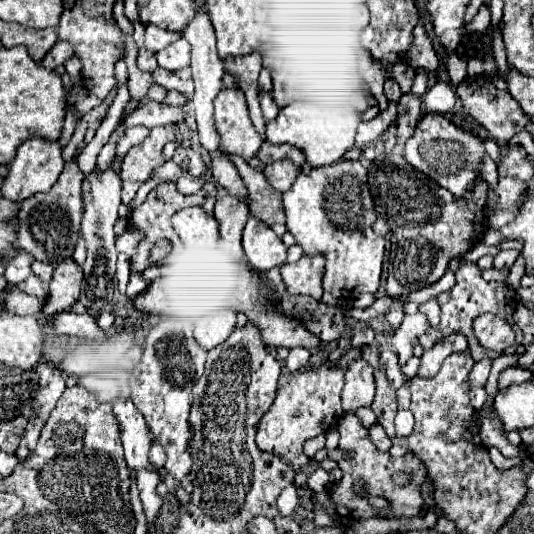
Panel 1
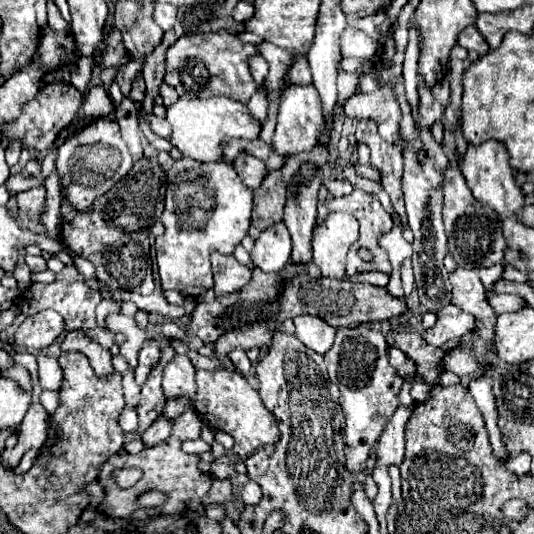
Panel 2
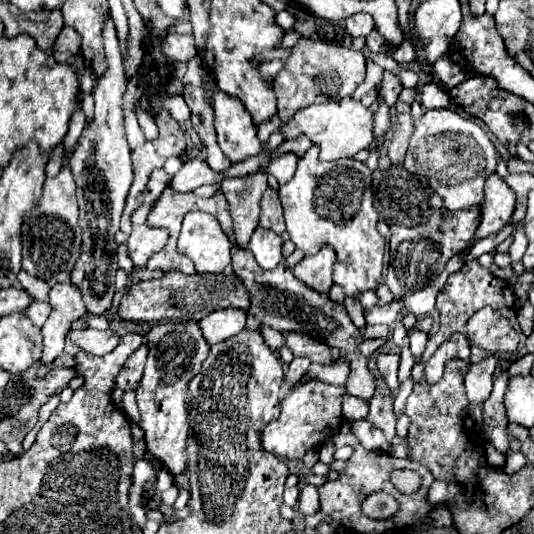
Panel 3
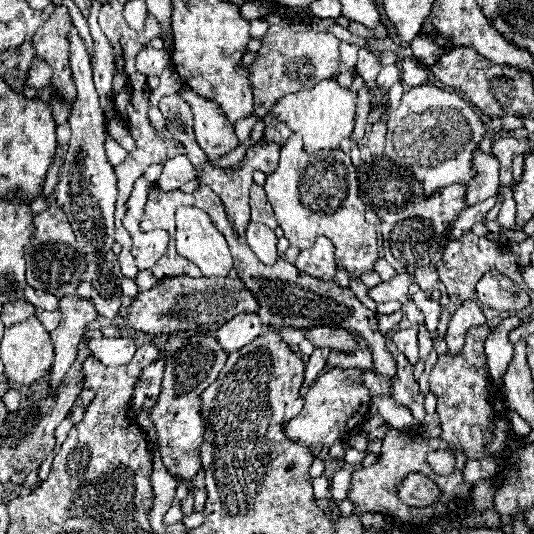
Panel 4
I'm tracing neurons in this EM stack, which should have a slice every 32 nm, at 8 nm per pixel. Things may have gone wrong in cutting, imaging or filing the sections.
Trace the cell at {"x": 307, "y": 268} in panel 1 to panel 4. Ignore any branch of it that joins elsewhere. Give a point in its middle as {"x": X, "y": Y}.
{"x": 320, "y": 262}

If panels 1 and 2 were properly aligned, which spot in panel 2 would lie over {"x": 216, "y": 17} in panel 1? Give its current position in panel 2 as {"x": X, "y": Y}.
{"x": 314, "y": 6}

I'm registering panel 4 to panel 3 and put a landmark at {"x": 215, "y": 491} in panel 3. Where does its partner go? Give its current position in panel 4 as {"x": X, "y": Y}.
{"x": 234, "y": 488}

